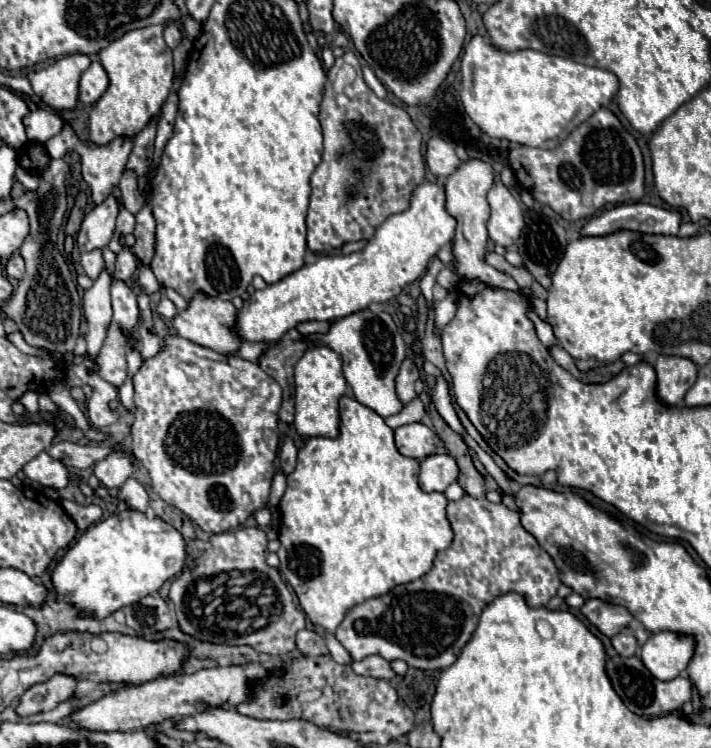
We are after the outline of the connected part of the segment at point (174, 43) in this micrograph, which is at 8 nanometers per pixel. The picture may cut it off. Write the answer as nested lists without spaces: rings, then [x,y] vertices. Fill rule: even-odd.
[[[171,24],[171,26],[165,28],[165,42],[167,42],[169,48],[177,48],[179,42],[181,42],[181,38],[183,38],[181,30],[175,24]]]

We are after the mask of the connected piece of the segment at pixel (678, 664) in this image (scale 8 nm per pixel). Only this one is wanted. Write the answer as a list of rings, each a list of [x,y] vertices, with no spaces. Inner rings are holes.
[[[675,632],[651,634],[641,646],[641,662],[657,680],[677,678],[693,658],[693,640]]]

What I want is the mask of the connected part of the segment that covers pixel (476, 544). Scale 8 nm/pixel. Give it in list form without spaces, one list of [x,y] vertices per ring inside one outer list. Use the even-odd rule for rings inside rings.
[[[465,494],[461,500],[449,502],[447,518],[455,532],[455,540],[447,550],[437,554],[431,572],[415,582],[397,586],[385,596],[371,598],[355,606],[347,612],[345,620],[335,630],[335,638],[345,646],[353,660],[363,660],[371,654],[379,654],[385,660],[401,658],[409,666],[421,670],[445,670],[457,660],[461,648],[471,640],[483,608],[491,604],[497,596],[517,592],[531,608],[541,608],[557,594],[561,580],[555,562],[521,526],[521,518],[517,512],[505,508],[503,504],[493,504],[487,498],[477,500]]]

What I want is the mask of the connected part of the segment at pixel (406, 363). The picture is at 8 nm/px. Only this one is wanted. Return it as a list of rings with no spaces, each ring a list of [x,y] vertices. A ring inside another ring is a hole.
[[[405,358],[401,364],[401,370],[399,370],[399,376],[397,376],[397,394],[403,404],[409,404],[413,398],[417,398],[417,394],[413,390],[413,384],[417,378],[419,378],[417,366],[409,358]]]

